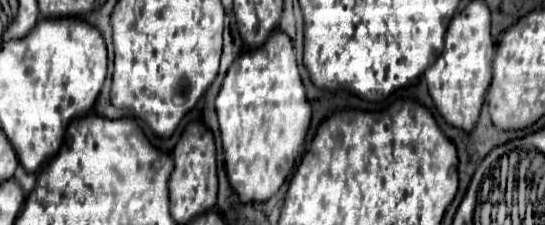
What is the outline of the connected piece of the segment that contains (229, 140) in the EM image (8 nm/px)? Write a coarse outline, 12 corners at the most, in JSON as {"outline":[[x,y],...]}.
{"outline":[[280,29],[232,63],[216,97],[242,203],[266,203],[312,119]]}

